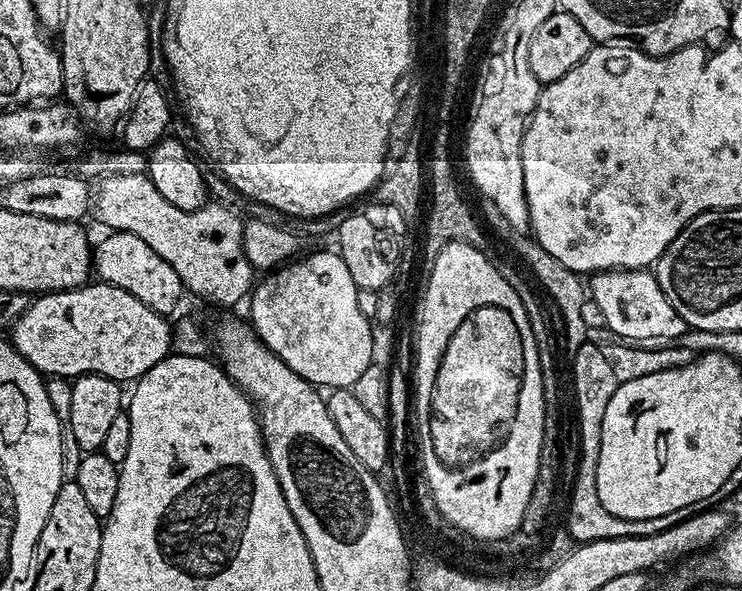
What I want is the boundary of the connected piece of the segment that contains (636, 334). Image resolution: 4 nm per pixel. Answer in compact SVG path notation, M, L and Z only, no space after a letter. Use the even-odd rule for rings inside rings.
M621 268L610 272L597 272L591 277L590 300L596 303L603 323L624 342L676 342L684 335L686 325L684 319L670 306L666 294L662 294L662 286L658 286L655 271L643 268Z

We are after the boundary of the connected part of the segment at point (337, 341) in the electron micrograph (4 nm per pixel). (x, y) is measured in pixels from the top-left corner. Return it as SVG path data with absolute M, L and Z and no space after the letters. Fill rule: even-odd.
M316 252L306 258L299 257L269 273L268 278L260 281L251 291L249 321L256 335L265 346L284 362L296 374L316 388L335 390L351 388L370 363L376 343L372 338L372 322L361 312L357 294L360 289L350 277L345 260L339 253Z

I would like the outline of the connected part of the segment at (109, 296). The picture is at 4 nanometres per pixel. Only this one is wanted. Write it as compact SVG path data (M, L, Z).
M89 282L83 288L37 295L11 325L10 343L22 358L26 358L26 362L30 362L30 366L48 378L105 376L117 382L135 382L170 355L172 330L169 317L150 310L150 306L146 306L146 302L138 302L134 294L126 294L126 290L113 284Z

